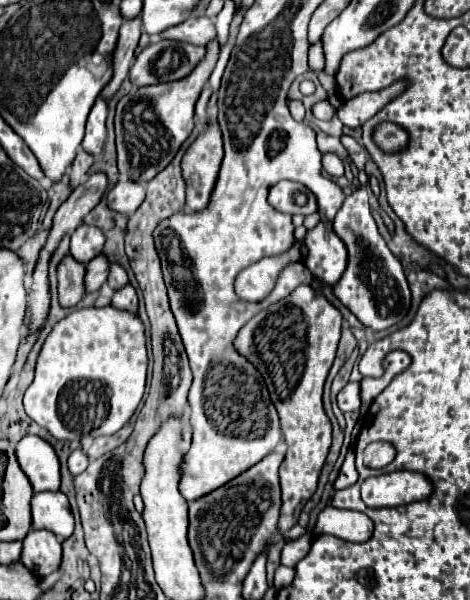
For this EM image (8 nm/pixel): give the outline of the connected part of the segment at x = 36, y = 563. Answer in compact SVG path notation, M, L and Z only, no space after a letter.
M31 530L23 540L21 562L43 580L61 564L61 542L51 532Z

